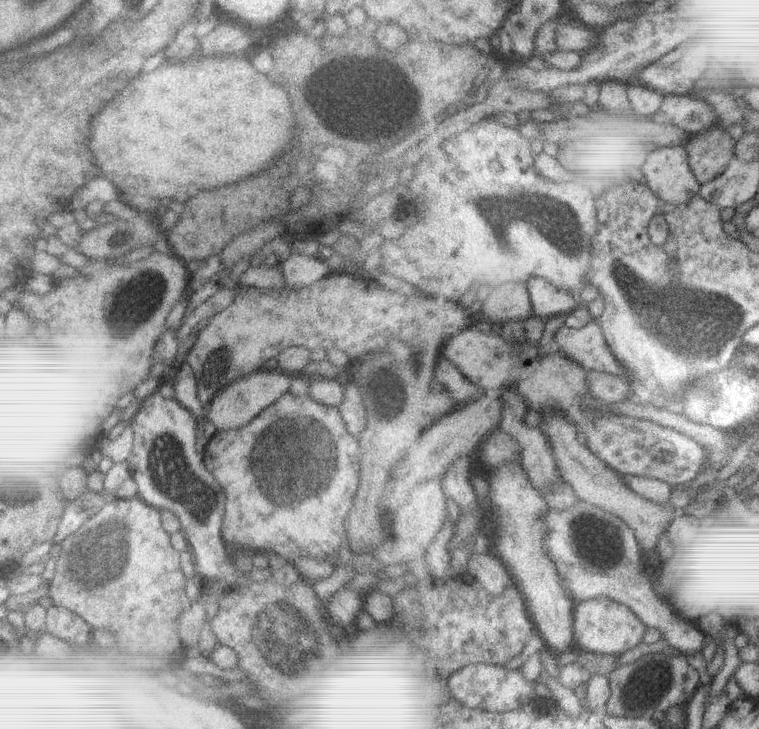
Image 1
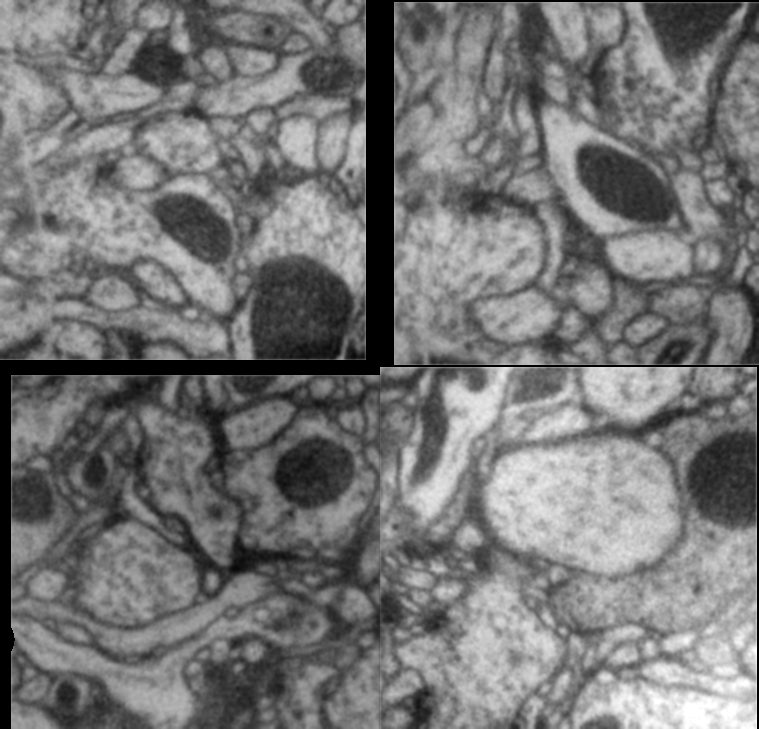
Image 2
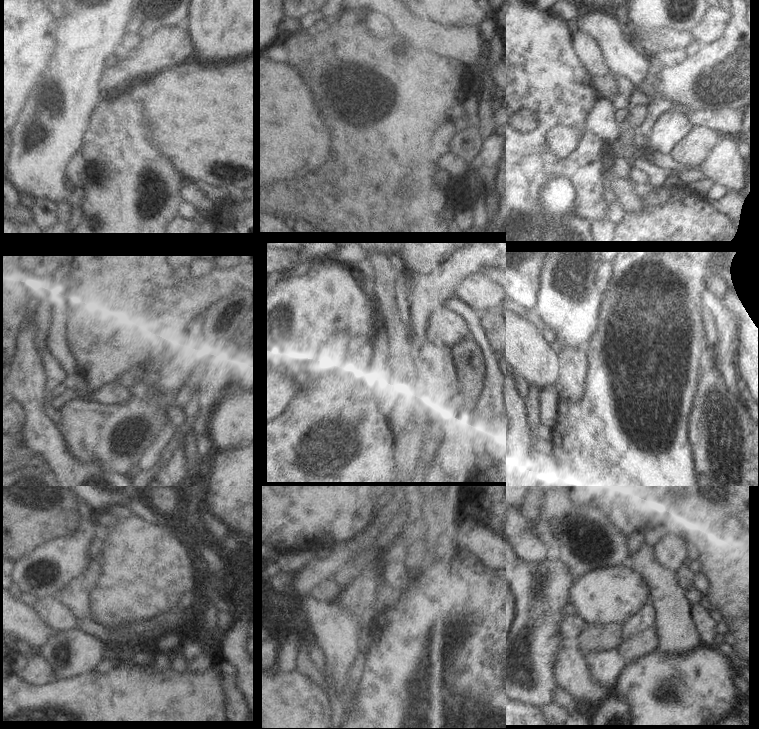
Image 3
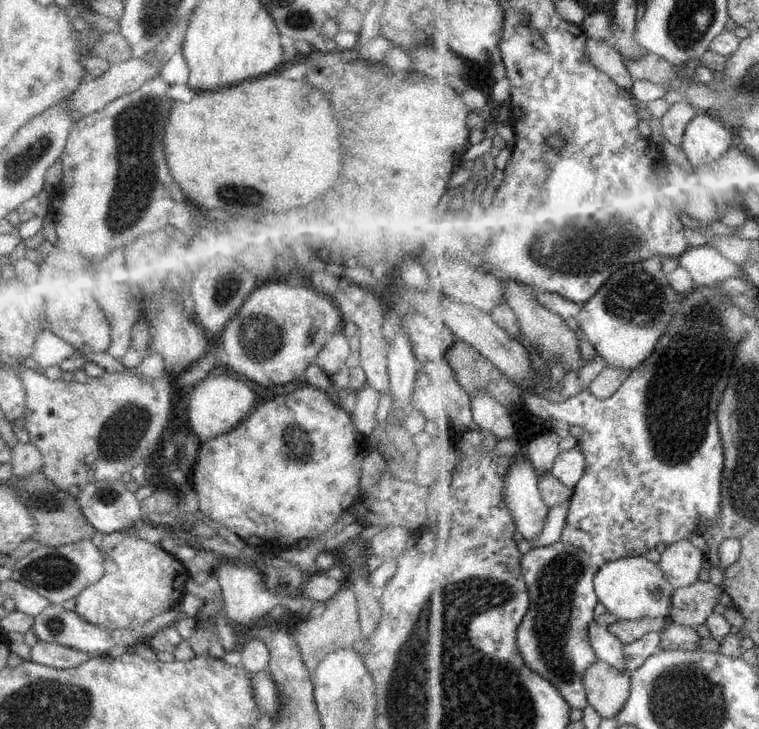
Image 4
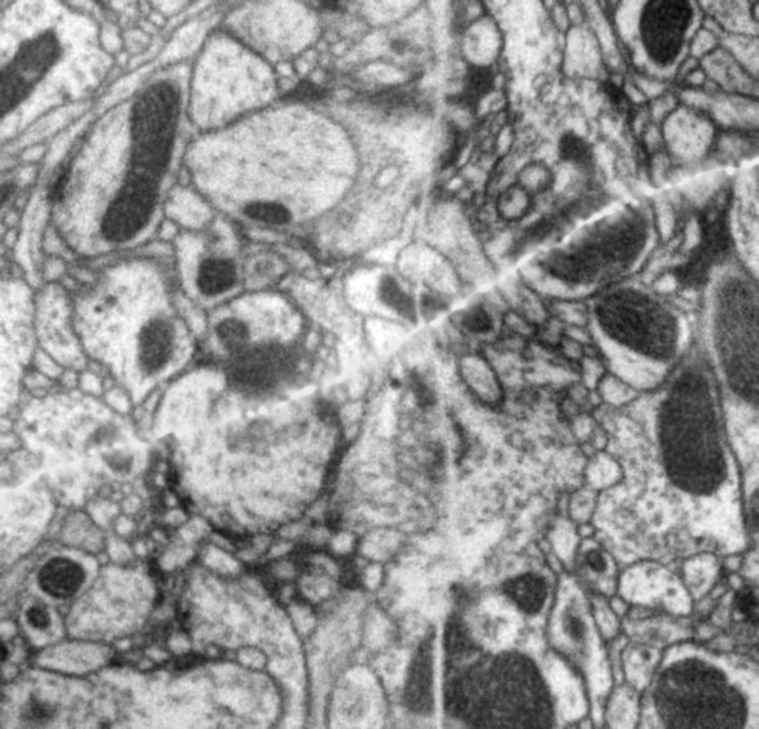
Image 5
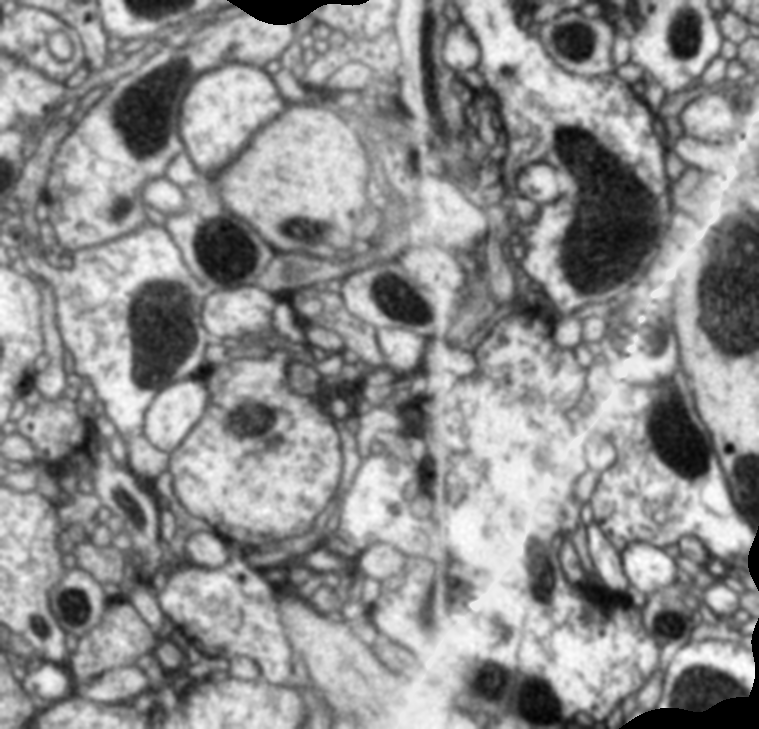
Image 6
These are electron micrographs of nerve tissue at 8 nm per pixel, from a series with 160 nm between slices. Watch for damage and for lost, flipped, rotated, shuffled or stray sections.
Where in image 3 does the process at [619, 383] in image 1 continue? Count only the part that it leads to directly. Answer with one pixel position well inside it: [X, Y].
[575, 363]

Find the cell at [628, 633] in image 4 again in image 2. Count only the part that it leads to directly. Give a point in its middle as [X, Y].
[633, 303]

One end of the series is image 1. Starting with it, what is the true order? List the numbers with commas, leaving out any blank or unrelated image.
1, 2, 3, 4, 5, 6

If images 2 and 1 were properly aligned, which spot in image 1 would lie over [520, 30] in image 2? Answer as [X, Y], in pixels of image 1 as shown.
[495, 403]

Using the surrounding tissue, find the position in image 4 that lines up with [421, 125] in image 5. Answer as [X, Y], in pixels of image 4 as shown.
[422, 117]

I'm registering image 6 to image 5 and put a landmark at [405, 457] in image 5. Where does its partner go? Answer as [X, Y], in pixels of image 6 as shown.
[407, 468]

